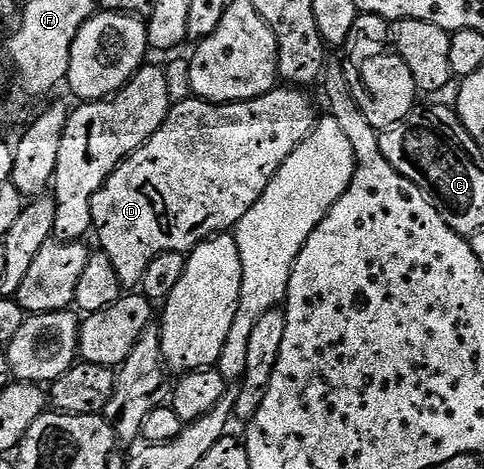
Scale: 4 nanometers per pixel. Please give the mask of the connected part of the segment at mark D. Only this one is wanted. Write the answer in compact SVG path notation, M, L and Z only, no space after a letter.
M276 86L263 96L252 100L242 100L236 104L210 104L208 100L198 98L188 98L172 103L169 114L157 130L157 134L153 134L153 138L146 140L132 156L122 160L119 167L113 170L110 178L103 183L101 190L97 190L97 194L93 194L91 199L91 223L94 235L99 235L98 247L107 255L109 262L113 262L113 270L117 270L117 278L124 289L135 290L142 285L145 266L149 266L149 262L153 262L157 254L162 252L190 253L191 249L196 248L202 240L209 240L213 236L234 229L235 225L241 222L241 218L245 218L245 214L255 205L257 198L265 194L265 186L269 186L269 182L277 174L285 158L289 158L289 154L297 150L299 143L311 133L311 129L315 126L317 111L315 112L314 106L311 105L310 98L302 96L299 92L302 91L291 86Z

